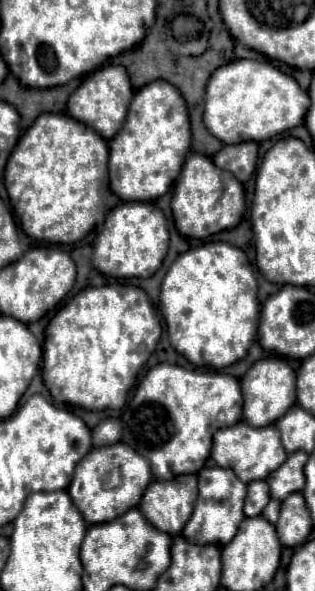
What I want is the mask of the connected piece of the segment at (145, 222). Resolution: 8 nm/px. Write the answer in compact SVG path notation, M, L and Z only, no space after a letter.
M124 202L110 210L94 243L92 264L104 276L150 278L168 252L168 228L162 210L152 202Z

